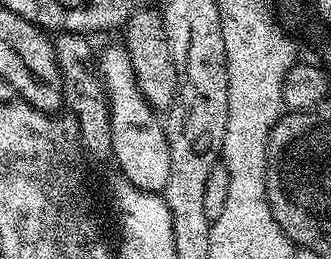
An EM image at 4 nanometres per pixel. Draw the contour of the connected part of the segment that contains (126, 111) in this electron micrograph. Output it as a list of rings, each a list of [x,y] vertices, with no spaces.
[[[103,56],[97,61],[99,75],[103,79],[109,99],[111,157],[119,164],[118,172],[126,181],[133,183],[133,187],[146,193],[162,194],[165,183],[169,183],[167,130],[160,114],[141,95],[133,74],[125,71],[124,62],[119,61],[110,61]]]

